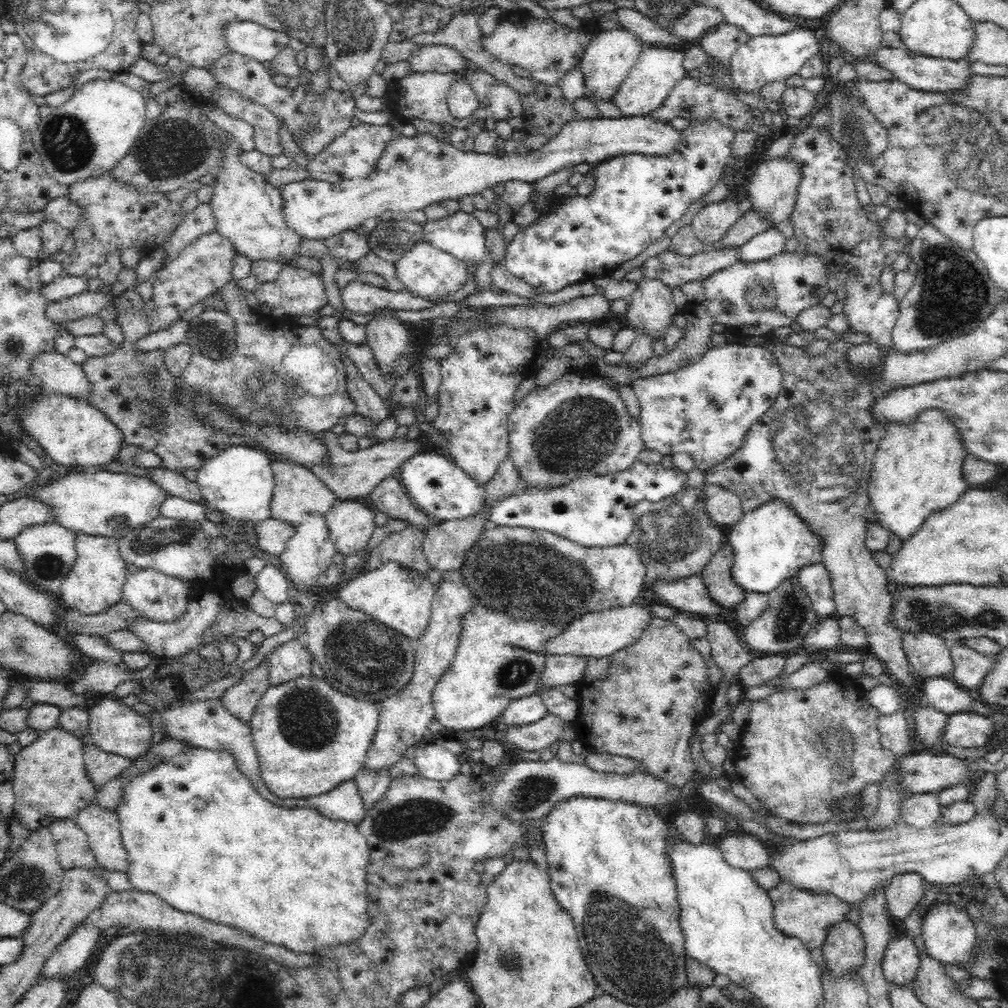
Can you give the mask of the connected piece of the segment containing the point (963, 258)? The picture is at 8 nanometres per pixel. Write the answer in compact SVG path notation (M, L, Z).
M929 222L921 224L919 233L911 242L911 257L918 267L914 284L903 296L899 304L898 318L891 332L892 348L902 354L912 354L924 351L930 347L941 345L952 338L964 336L972 332L981 322L993 313L1000 298L998 288L986 272L986 267L973 251L963 250L954 245L952 240L946 238L938 229Z

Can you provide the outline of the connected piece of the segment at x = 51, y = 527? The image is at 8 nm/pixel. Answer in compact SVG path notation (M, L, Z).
M39 523L32 527L24 528L18 536L12 538L16 551L22 559L22 577L25 582L32 583L34 587L50 594L59 594L61 583L66 574L73 568L77 560L76 538L74 532L57 523Z

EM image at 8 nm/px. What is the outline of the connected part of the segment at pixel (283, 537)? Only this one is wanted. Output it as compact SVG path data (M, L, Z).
M273 517L261 521L255 526L256 542L264 552L280 556L286 548L286 543L294 536L296 527Z

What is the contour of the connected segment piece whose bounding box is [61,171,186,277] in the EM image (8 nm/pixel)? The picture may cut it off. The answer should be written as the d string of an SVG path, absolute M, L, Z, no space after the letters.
M109 171L104 173L98 178L88 178L74 184L70 184L68 187L67 197L70 198L74 204L78 207L82 207L84 212L84 220L74 226L69 234L74 239L74 245L76 249L72 254L68 255L66 259L61 262L65 272L68 275L75 277L85 277L85 272L91 266L97 268L106 263L106 260L119 249L121 254L124 254L126 250L137 250L140 255L150 255L157 248L160 248L166 240L166 236L170 236L170 232L185 219L186 214L183 214L183 201L170 201L167 193L148 193L142 194L139 190L136 190L128 182L119 182L115 176Z

